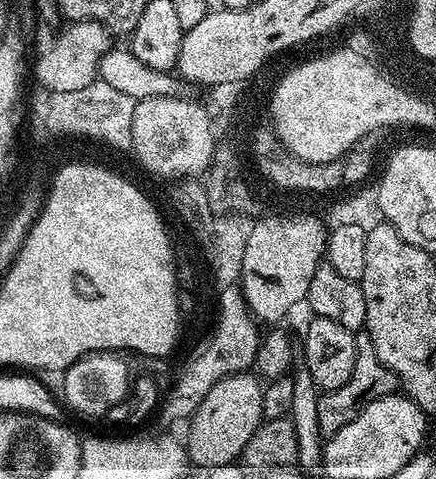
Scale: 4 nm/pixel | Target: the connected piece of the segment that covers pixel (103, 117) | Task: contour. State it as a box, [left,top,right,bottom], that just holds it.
[31,80,135,152]

